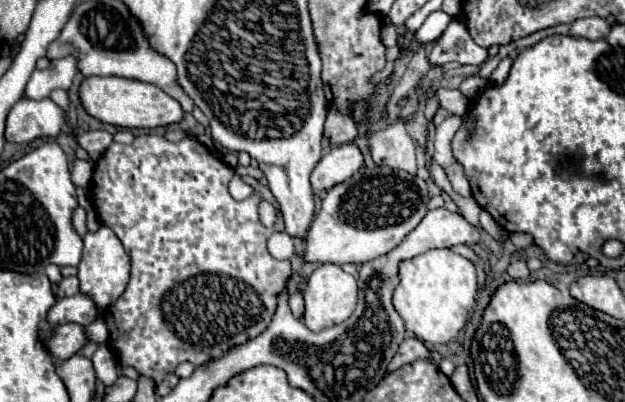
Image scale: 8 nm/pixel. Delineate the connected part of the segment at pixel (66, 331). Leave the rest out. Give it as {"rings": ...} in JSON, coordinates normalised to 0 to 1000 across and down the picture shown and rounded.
{"rings":[[[120,803],[91,808],[82,823],[82,833],[69,843],[72,868],[91,893],[107,893],[120,883],[136,853],[139,853],[139,838],[133,833],[133,808],[120,808]]]}

